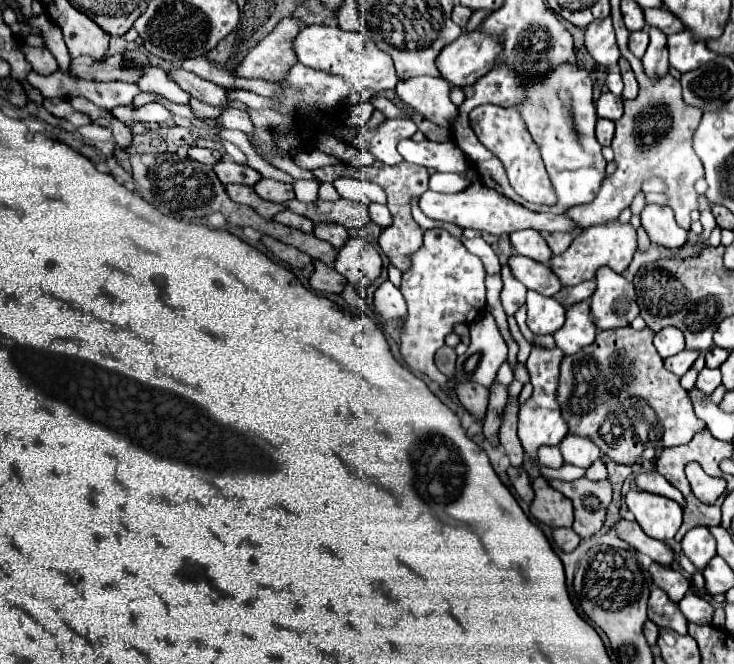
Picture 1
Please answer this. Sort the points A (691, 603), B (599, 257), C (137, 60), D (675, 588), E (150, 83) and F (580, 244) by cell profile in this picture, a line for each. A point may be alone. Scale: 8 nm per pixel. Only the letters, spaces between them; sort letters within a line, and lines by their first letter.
A
B F
C
D
E

